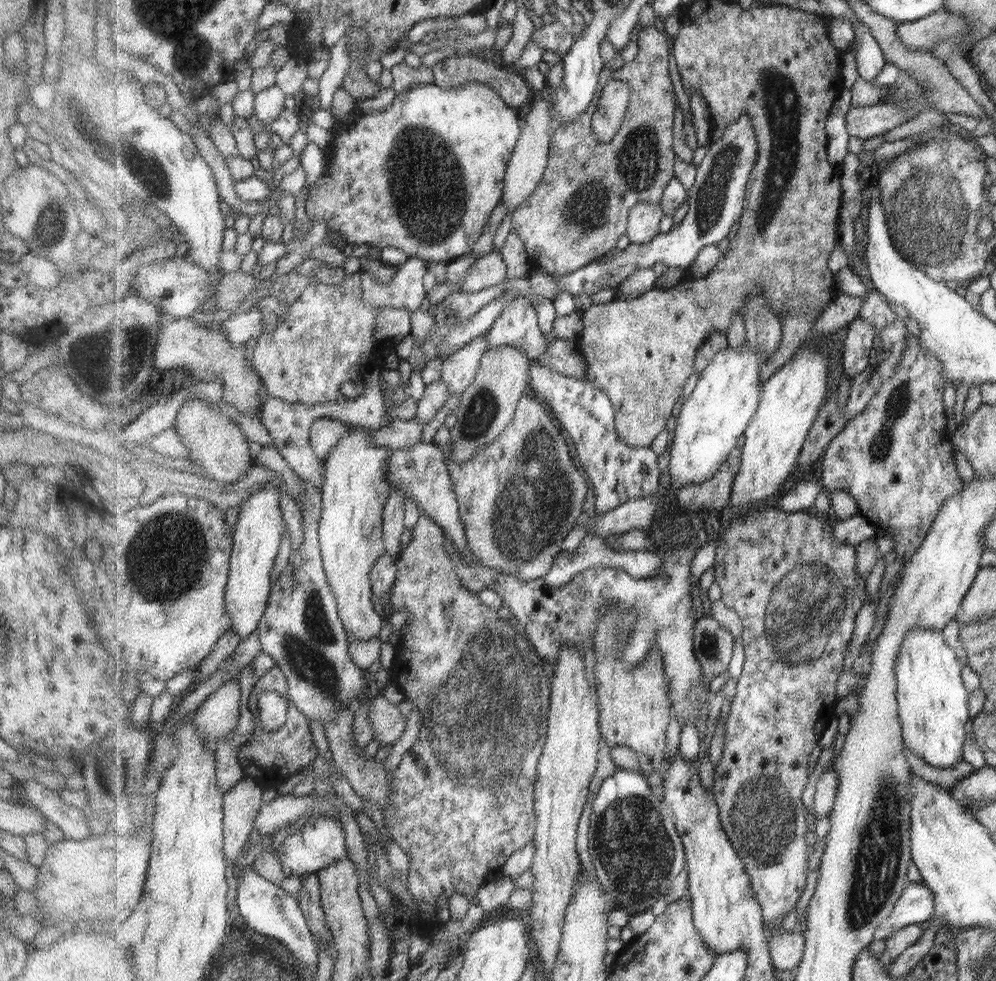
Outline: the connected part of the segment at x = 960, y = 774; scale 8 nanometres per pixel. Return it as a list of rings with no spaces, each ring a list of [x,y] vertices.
[[[905,744],[904,748],[903,754],[905,754],[905,758],[909,760],[913,774],[944,789],[950,789],[956,781],[968,777],[974,770],[972,766],[964,760],[963,762],[959,762],[955,768],[940,769],[921,760],[921,758],[915,755]]]

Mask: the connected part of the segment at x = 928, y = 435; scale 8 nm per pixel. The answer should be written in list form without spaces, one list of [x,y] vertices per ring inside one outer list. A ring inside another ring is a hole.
[[[913,334],[906,336],[901,363],[894,376],[882,383],[869,405],[831,441],[821,464],[826,492],[845,490],[857,499],[860,514],[894,537],[897,560],[909,560],[919,550],[947,499],[966,488],[957,469],[952,434],[946,430],[948,415],[943,408],[941,362],[925,353]]]

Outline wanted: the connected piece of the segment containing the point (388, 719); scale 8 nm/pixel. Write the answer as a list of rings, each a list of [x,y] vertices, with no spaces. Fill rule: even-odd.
[[[374,695],[370,700],[371,724],[375,730],[375,740],[382,746],[393,744],[405,732],[407,716],[395,704],[391,704],[384,695]]]

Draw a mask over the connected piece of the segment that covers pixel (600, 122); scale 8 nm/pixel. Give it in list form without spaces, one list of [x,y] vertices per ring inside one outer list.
[[[623,80],[606,83],[591,124],[599,141],[611,141],[617,136],[625,119],[625,111],[629,108],[630,94],[631,88]]]

